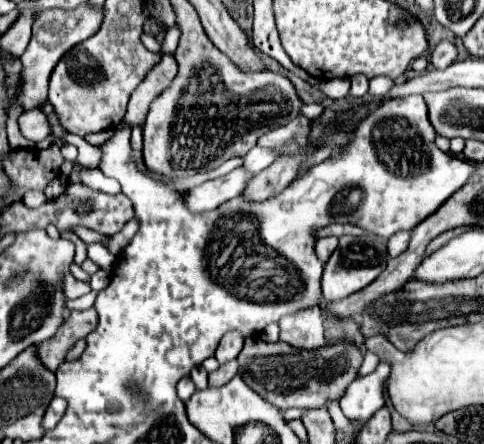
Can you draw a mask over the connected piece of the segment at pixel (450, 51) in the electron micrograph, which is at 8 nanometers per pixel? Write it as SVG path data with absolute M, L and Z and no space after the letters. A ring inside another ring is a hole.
M440 42L432 52L432 66L438 70L446 70L456 60L456 46L450 42Z

